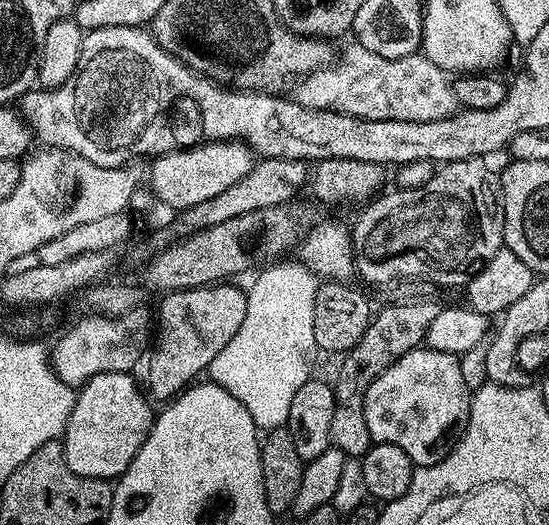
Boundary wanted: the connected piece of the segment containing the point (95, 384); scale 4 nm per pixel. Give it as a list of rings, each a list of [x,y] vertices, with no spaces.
[[[101,373],[78,388],[73,413],[61,436],[65,461],[73,473],[90,479],[118,480],[137,457],[151,432],[152,400],[135,384],[134,374]]]

